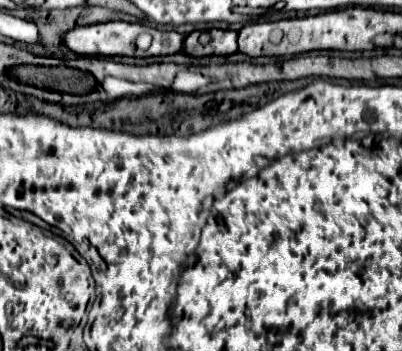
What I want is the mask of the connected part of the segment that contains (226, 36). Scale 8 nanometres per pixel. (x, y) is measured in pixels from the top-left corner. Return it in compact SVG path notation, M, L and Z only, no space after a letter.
M212 29L212 43L204 45L200 55L230 55L238 51L238 33L236 31L222 31Z

